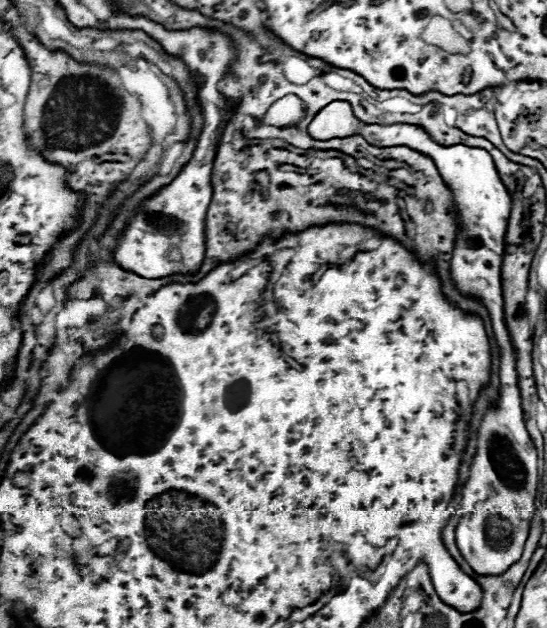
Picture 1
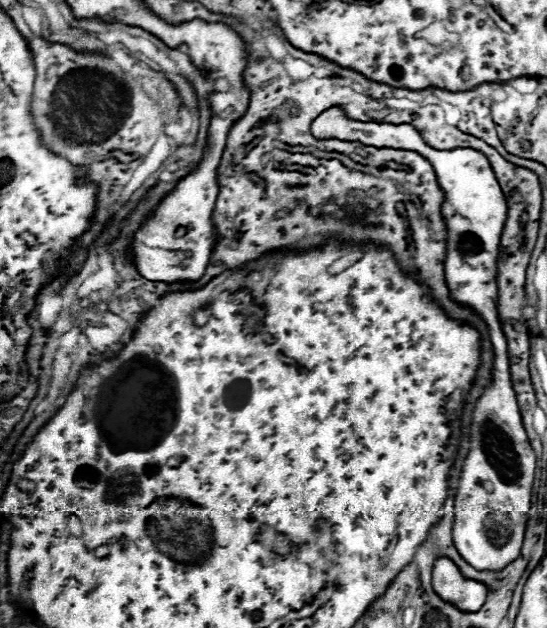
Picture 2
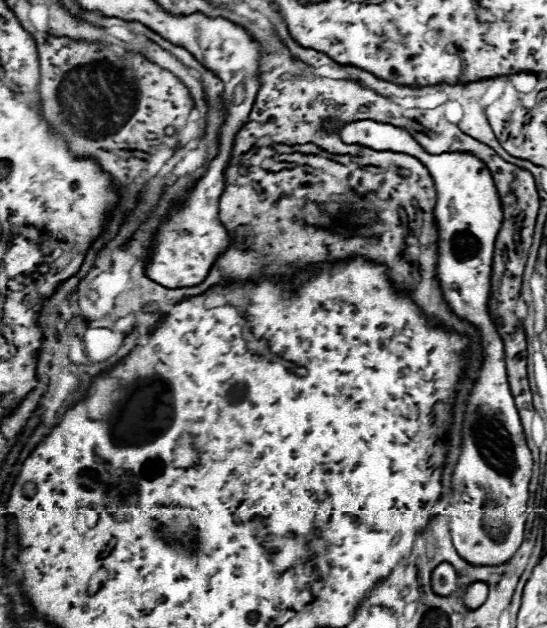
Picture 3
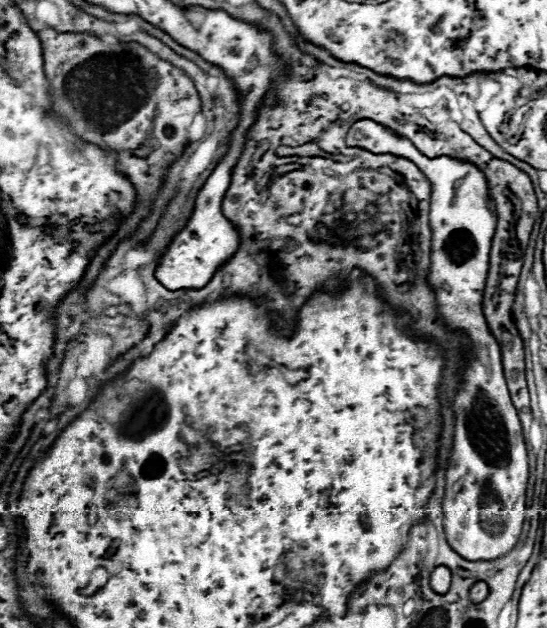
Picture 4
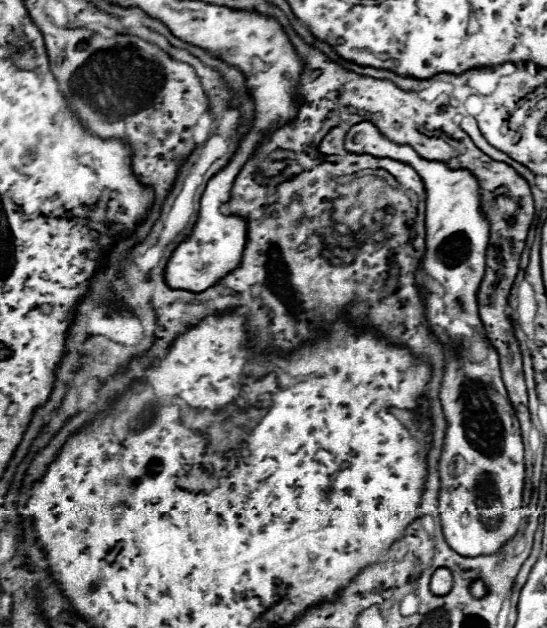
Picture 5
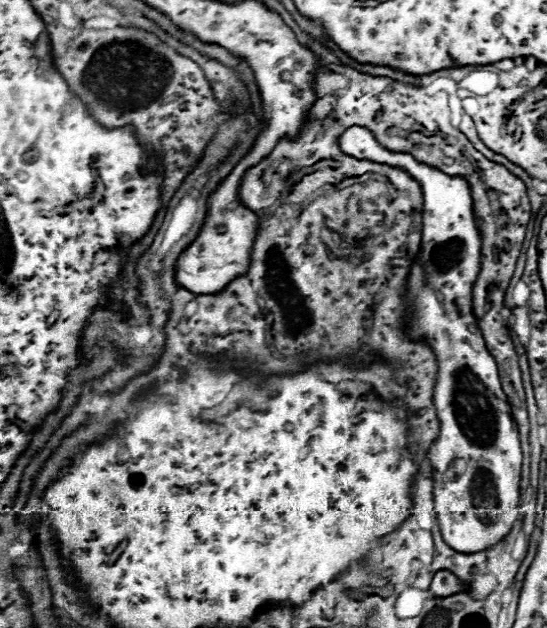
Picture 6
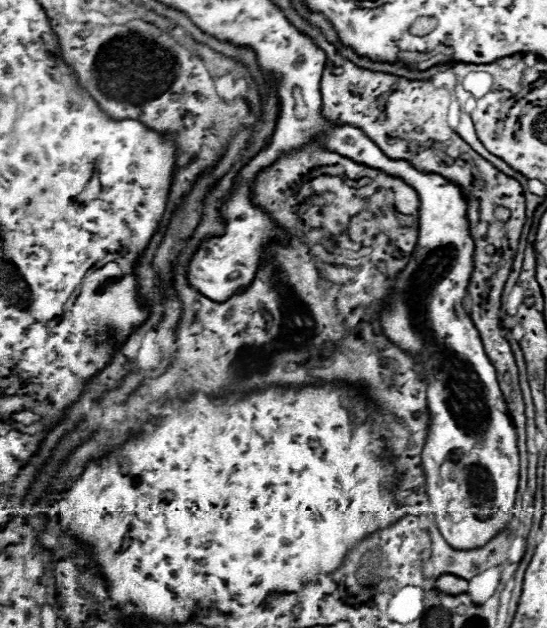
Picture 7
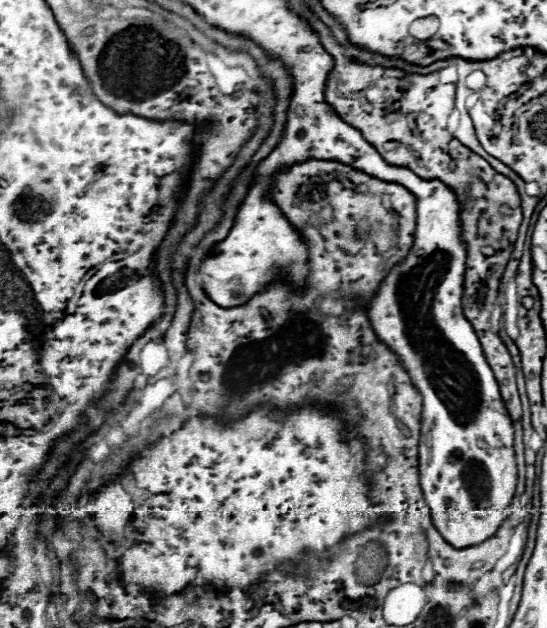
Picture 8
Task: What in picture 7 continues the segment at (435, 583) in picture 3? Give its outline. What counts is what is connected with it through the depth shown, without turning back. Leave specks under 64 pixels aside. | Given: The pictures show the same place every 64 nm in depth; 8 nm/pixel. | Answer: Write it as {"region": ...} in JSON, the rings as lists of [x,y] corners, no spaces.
{"region":[[[442,574],[436,580],[436,590],[440,590],[442,594],[462,594],[468,590],[468,582],[462,578],[456,578],[452,574]]]}

